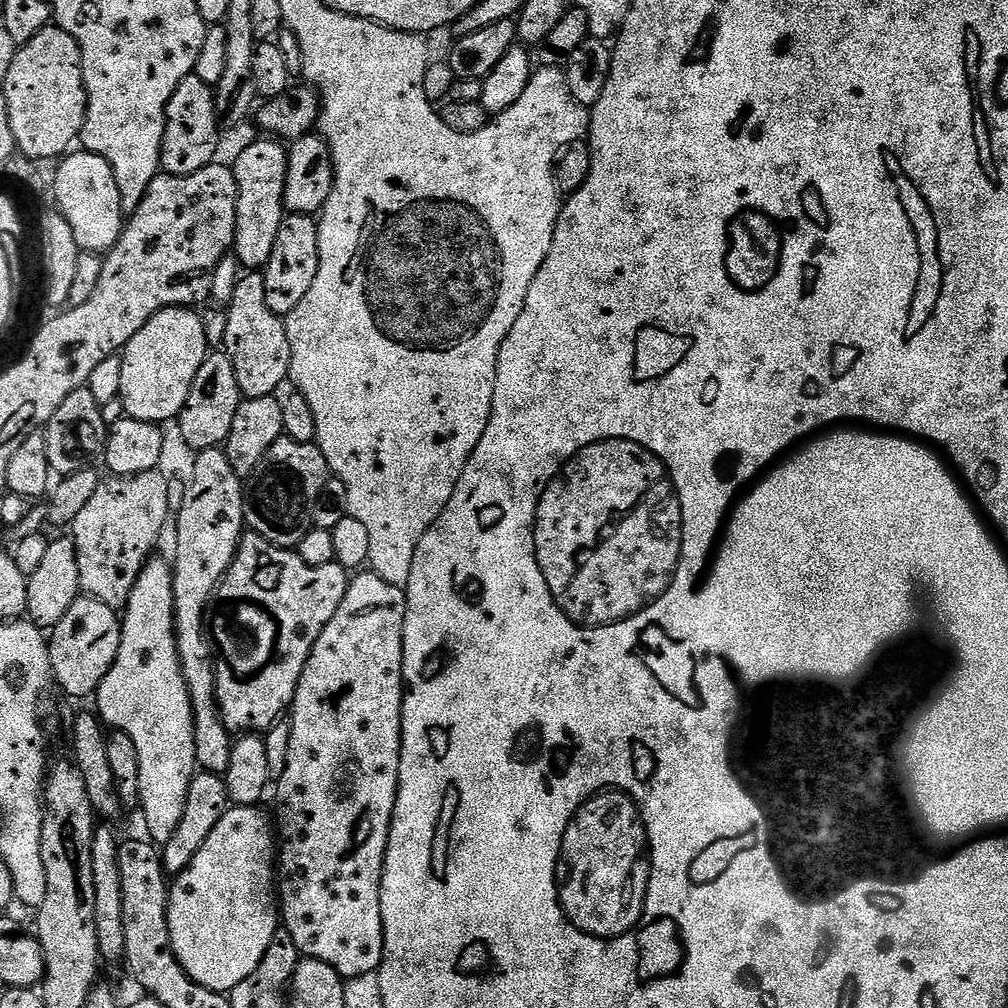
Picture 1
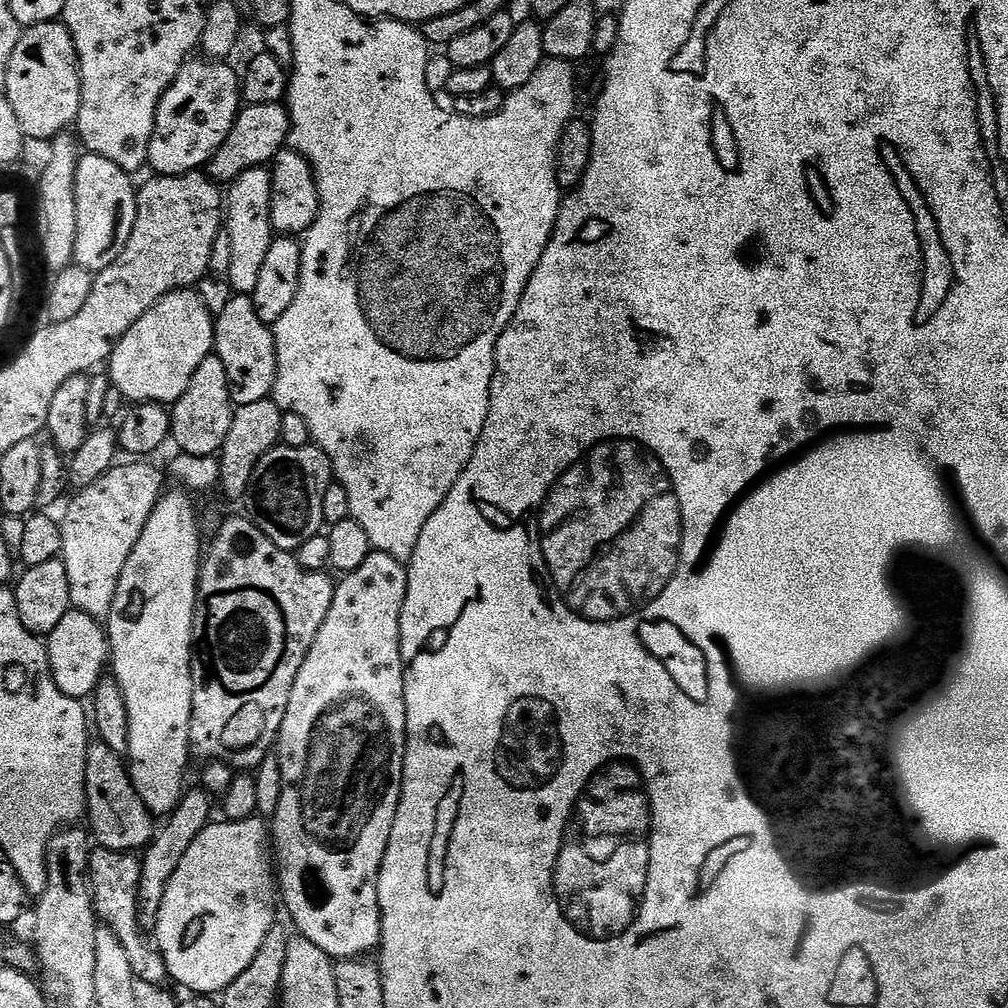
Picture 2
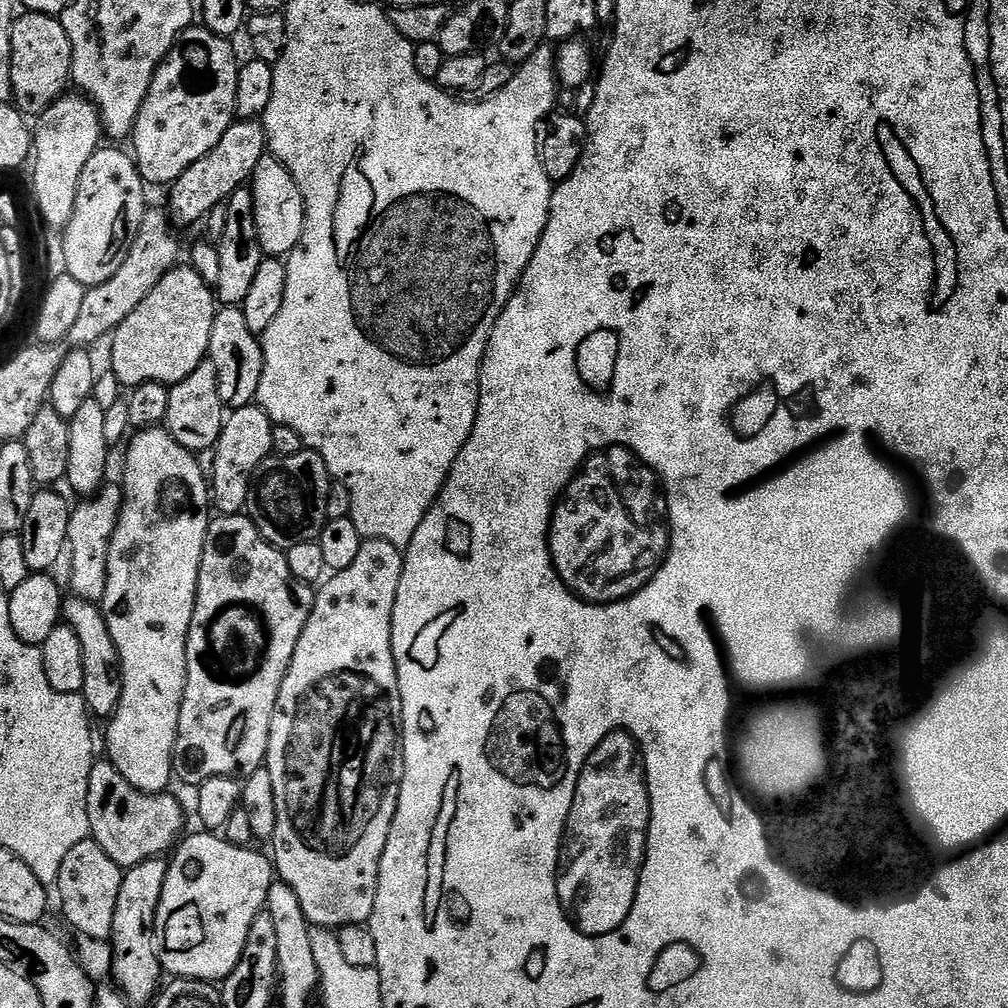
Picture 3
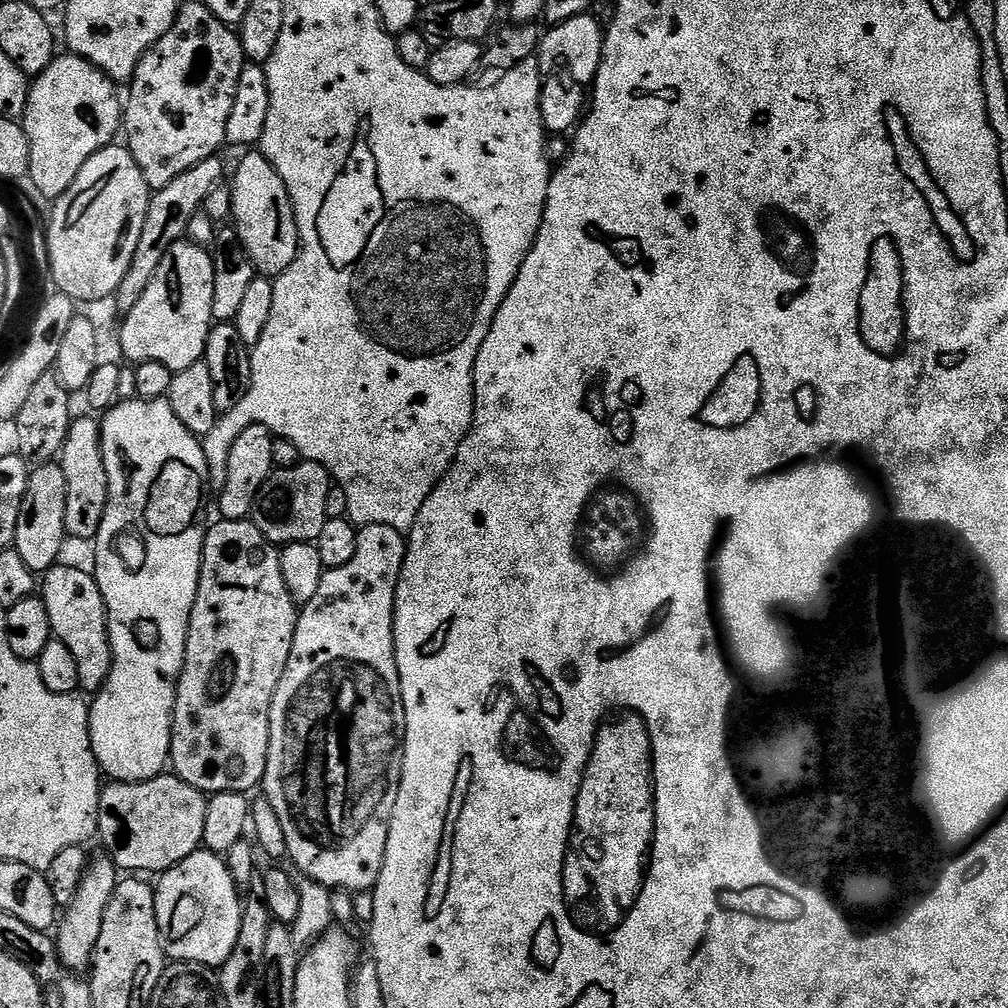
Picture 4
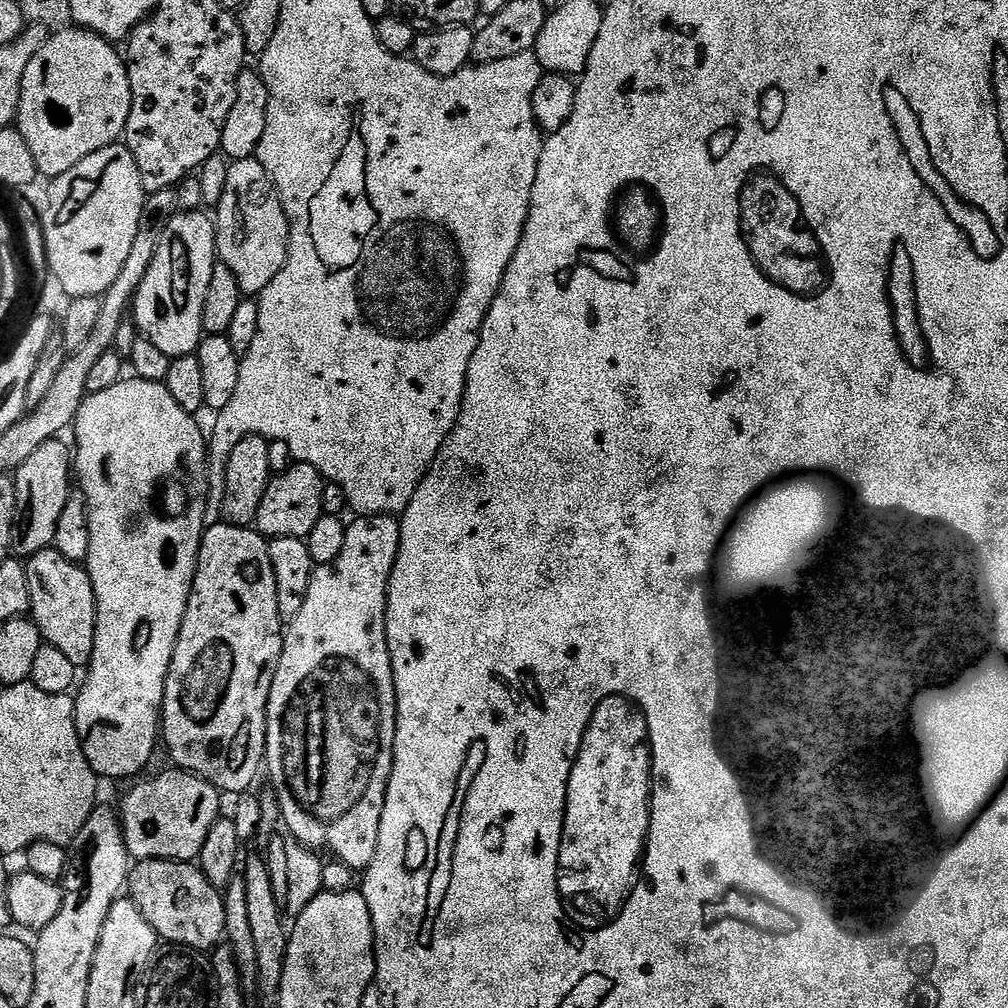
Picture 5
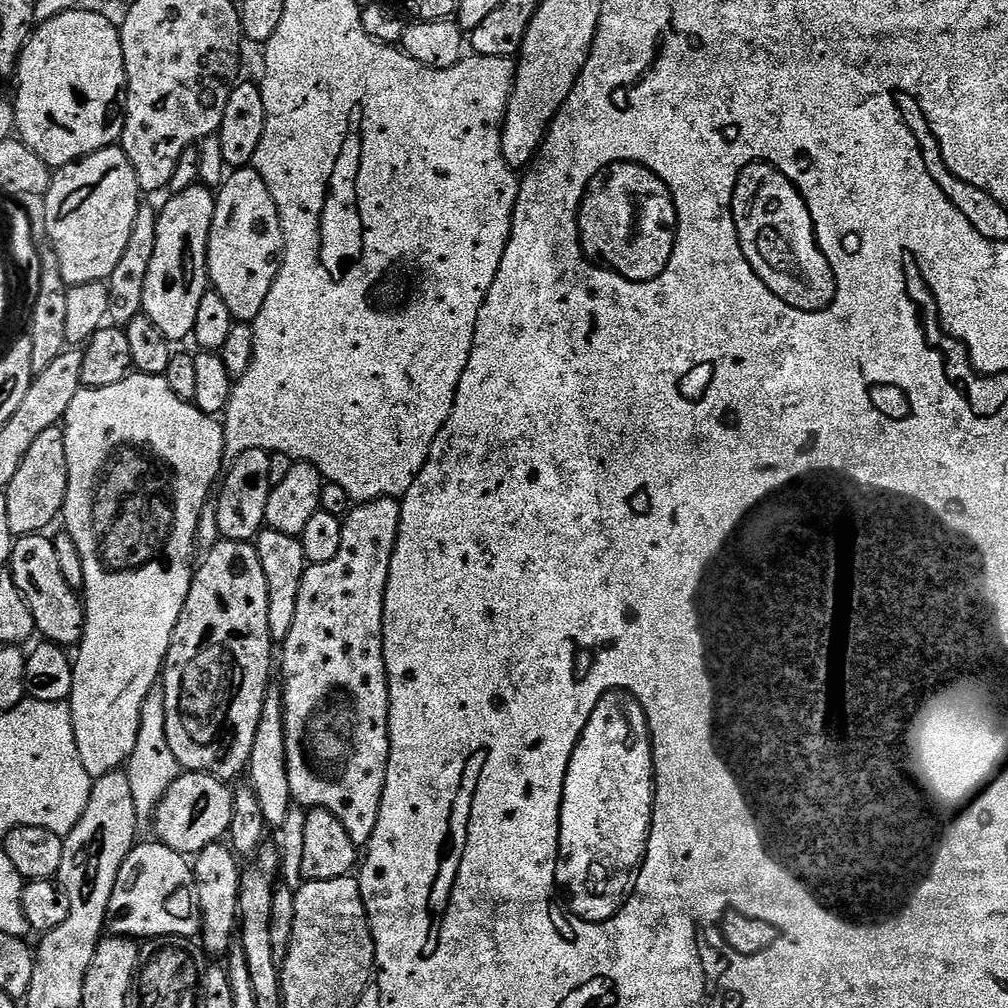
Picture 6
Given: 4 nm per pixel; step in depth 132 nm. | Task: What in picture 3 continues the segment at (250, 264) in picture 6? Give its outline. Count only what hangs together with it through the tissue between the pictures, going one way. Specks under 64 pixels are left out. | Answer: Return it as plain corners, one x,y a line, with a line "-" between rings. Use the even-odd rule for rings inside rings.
265,154
254,166
250,181
254,198
254,222
256,223
256,241
260,244
261,253
268,258
284,258
295,250
302,238
304,229
304,199
298,182
271,154

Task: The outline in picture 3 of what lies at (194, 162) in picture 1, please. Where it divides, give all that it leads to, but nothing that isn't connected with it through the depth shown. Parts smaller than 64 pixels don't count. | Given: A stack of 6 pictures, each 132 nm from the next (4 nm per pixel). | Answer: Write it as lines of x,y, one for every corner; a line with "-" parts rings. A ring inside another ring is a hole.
203,26
187,28
184,33
176,39
176,45
166,54
166,58
162,63
156,67
156,73
150,82
150,90
142,102
142,110
138,110
138,118
132,127
130,137
130,145
132,144
132,148
130,147
130,152
136,161
137,170
140,171
140,179
144,181
145,185
164,184
164,186
170,186
186,169
190,166
194,166
194,162
198,162
200,158
210,153
214,146
217,146
218,140
222,138
227,128
237,119
236,99
238,98
238,74
240,73
240,65
241,63
235,58
231,39
214,34
208,28

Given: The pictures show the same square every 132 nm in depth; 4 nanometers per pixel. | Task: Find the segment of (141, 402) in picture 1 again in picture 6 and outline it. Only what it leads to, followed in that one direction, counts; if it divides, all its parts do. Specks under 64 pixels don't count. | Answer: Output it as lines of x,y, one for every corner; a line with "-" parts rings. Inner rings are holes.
197,182
189,186
188,189
182,190
181,193
168,198
164,204
164,209
159,209
157,218
157,242
154,245
154,256
150,261
149,273
146,274
145,294
143,304
143,315
150,318
150,322
154,322
154,326
158,326
158,330
162,330
162,334
169,342
177,342
176,340
188,340
194,330
194,317
198,314
198,302
202,302
202,294
209,291
210,281
208,278
208,239
210,238
210,230
214,222
214,210
216,209
216,198
213,189
205,187
204,184

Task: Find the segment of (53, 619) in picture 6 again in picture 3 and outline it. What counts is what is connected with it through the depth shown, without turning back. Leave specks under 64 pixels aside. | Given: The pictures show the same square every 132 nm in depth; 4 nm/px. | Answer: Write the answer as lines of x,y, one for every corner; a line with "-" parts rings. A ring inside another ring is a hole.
77,598
65,599
62,604
62,620
82,644
82,695
93,717
110,718
116,712
122,698
122,674
120,655
114,646
110,626
104,620
103,611
95,603

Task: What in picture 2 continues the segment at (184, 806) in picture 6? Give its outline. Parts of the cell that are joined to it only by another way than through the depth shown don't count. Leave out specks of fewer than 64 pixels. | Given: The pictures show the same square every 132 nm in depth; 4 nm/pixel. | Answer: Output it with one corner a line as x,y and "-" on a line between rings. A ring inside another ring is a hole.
99,742
89,743
86,754
86,802
88,803
86,821
88,820
89,824
87,827
99,847
109,848
115,852
136,854
151,844
154,835
154,824
152,828
153,813
148,811
147,806
142,802
142,798
136,792
136,787
132,784
132,778
125,761
116,756
114,750
110,750

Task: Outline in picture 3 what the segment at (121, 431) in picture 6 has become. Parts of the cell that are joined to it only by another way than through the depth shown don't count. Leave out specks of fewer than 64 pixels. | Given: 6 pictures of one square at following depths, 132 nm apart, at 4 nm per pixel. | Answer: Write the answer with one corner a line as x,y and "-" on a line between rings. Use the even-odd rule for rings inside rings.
167,427
145,428
137,431
135,435
127,441
127,444
129,443
128,453
124,456
123,504
120,516
117,518
116,529
113,531
112,539
109,542
108,576
105,578
105,594
102,601
104,620
110,626
110,634
114,638
114,646
120,655
120,673
124,679
122,682
122,698
118,702
116,712
107,721
108,752
106,752
106,756
107,759
112,761
114,767
120,771
122,778
126,778
126,782
130,782
130,786
134,786
139,792
160,794
167,789
164,787
170,782
173,783
174,780
172,755
174,754
174,742
178,734
178,718
180,717
180,707
184,697
184,687
188,681
188,634
194,628
192,615
196,605
196,587
198,586
200,563
202,562
204,543
206,542
206,534
210,523
210,515
208,516
210,480
199,469
197,457
193,453
187,452
168,433

